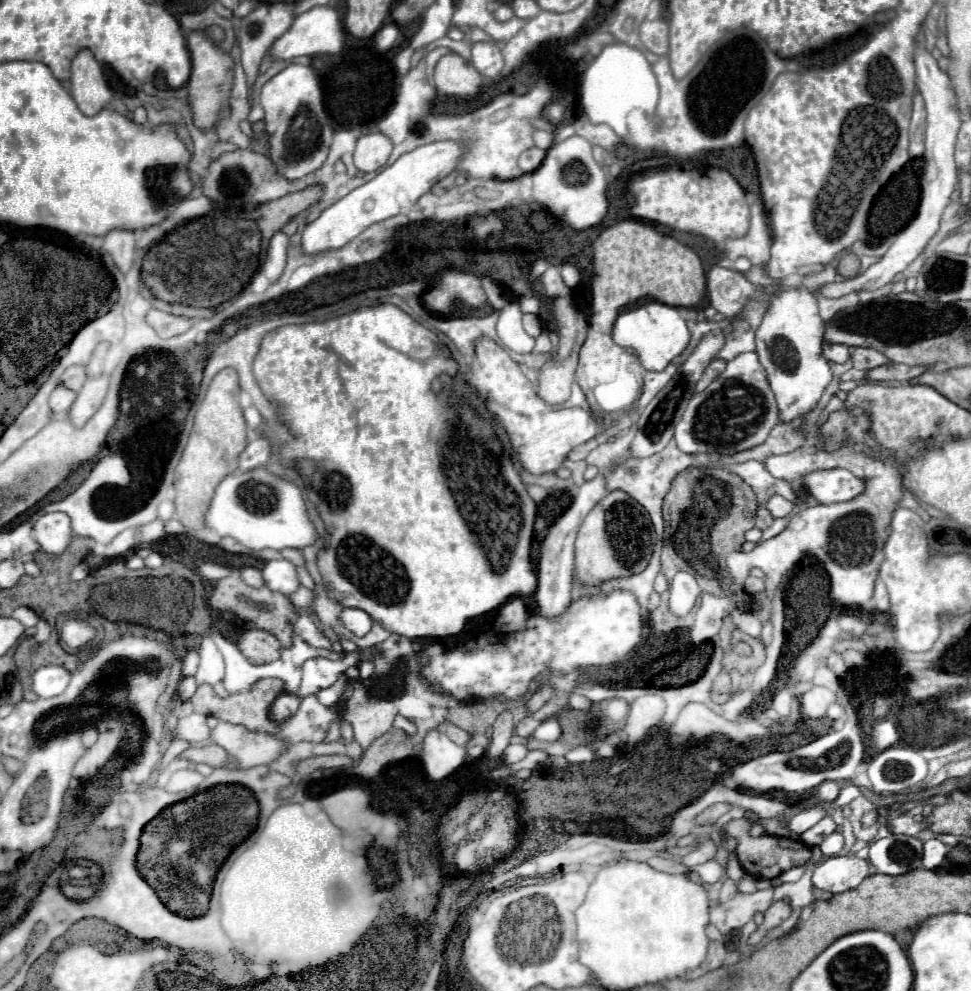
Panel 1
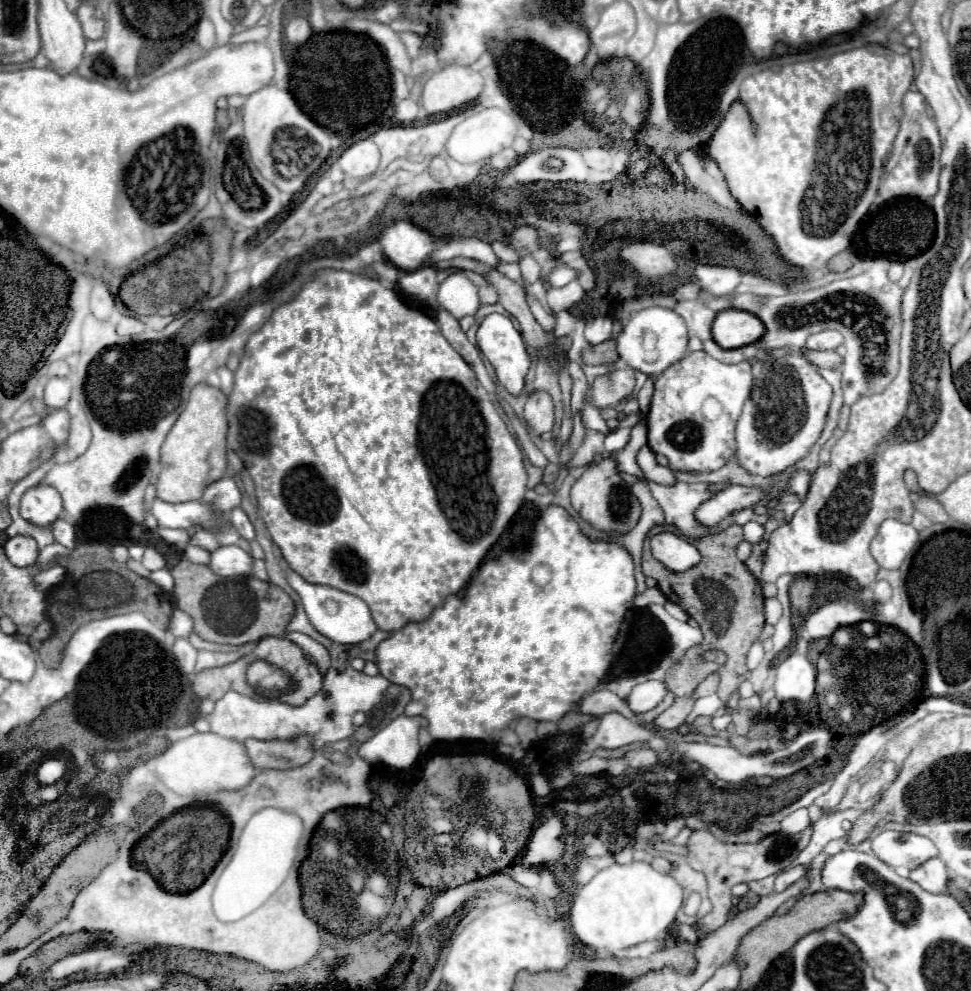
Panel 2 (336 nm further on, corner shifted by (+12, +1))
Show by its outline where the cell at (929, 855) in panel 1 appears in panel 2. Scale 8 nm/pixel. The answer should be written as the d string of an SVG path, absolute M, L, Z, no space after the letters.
M929 858L927 862L923 862L915 870L911 870L909 878L927 892L941 892L949 880L947 868L939 858Z

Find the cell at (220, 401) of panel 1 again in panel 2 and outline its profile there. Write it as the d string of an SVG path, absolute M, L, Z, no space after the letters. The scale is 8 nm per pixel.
M197 384L161 448L163 470L157 480L157 496L165 502L201 498L205 488L227 470L227 430L227 396L209 384Z

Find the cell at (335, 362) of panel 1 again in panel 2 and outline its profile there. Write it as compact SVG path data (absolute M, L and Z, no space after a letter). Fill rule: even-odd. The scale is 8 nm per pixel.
M317 272L315 278L301 288L295 300L279 306L263 328L249 336L243 360L235 372L235 388L229 396L227 416L227 446L245 462L255 482L259 514L263 514L263 522L273 542L281 548L289 568L311 584L325 584L359 596L367 602L377 628L385 632L401 630L409 622L427 620L447 596L459 594L525 500L527 472L523 466L523 452L507 430L505 420L499 416L493 398L477 382L469 364L445 340L431 316L409 308L397 292L385 288L379 280L355 276L351 272ZM445 514L471 514L469 528L471 532L475 528L473 536L469 534L469 540L459 536Z

